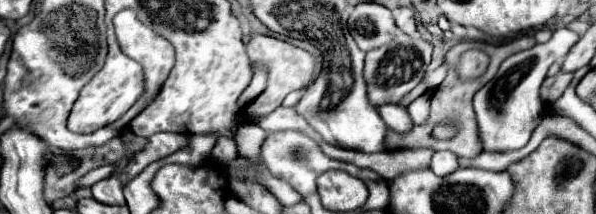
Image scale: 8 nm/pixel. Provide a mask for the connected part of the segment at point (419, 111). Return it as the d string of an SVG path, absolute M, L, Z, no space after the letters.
M425 93L421 95L417 101L415 101L415 121L421 125L427 121L427 115L429 115L429 99L431 99L431 93Z

